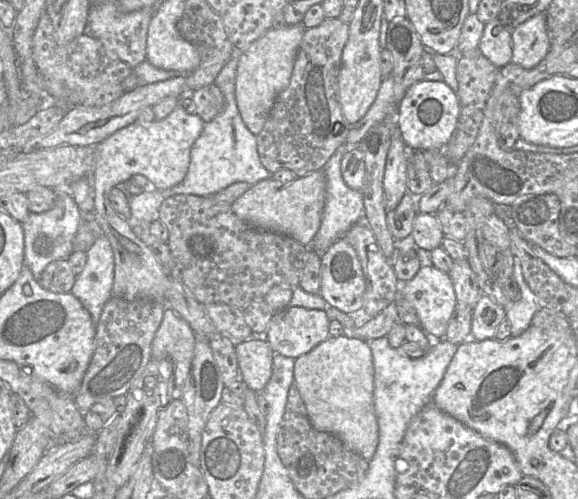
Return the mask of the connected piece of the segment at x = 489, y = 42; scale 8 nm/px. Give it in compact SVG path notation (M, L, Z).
M498 18L493 19L485 24L478 48L500 70L512 63L512 31L502 25Z

